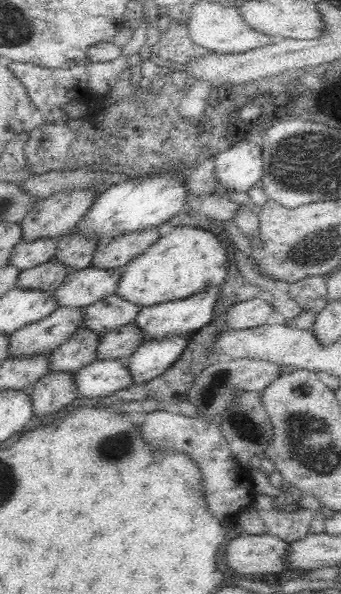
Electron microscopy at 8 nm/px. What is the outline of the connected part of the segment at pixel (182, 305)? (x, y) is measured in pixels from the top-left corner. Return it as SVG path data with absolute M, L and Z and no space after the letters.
M220 286L195 293L183 300L167 301L147 308L140 308L132 322L136 324L136 328L140 329L140 335L144 338L142 343L148 340L159 340L170 336L194 333L204 325L208 325L211 322L218 293L220 293Z

